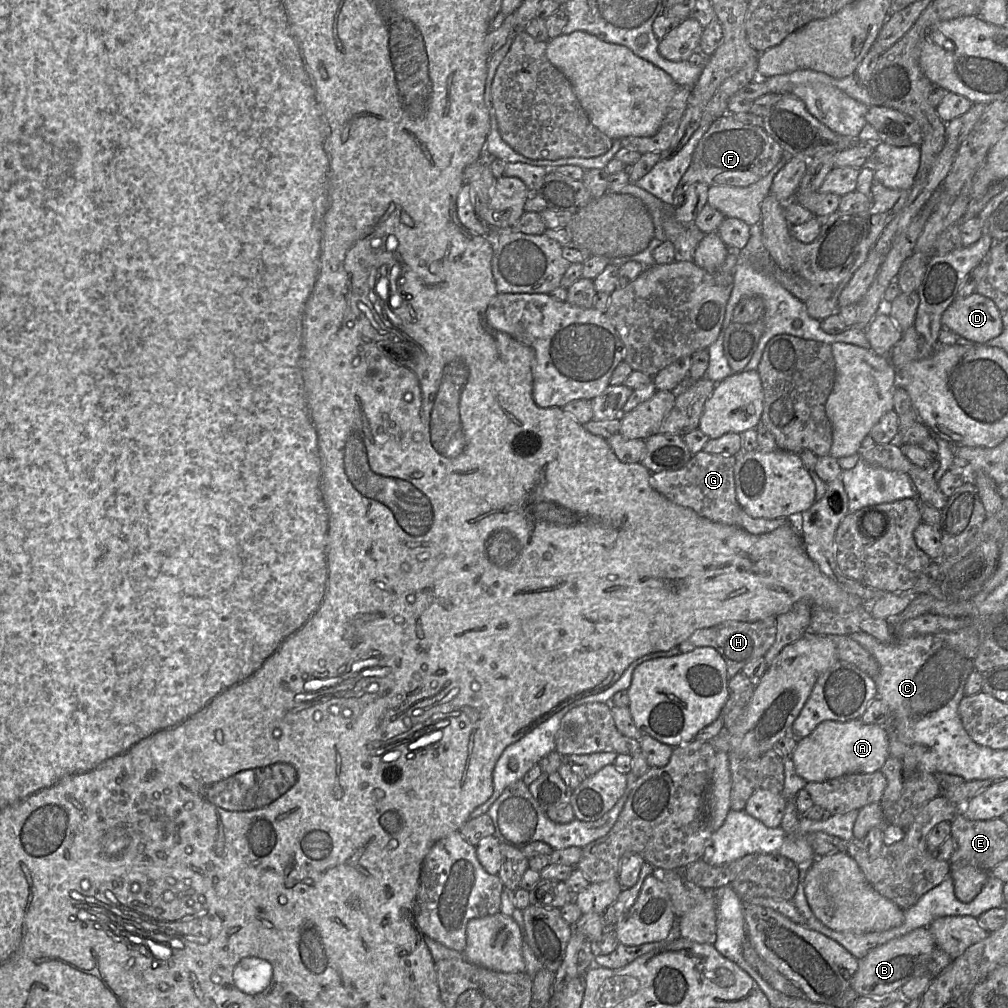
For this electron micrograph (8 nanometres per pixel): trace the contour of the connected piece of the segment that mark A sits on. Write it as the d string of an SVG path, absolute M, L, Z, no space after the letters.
M861 718L840 722L825 720L806 737L800 738L790 755L799 776L807 782L822 782L847 774L873 773L880 771L889 755L889 738L883 726L866 724Z

